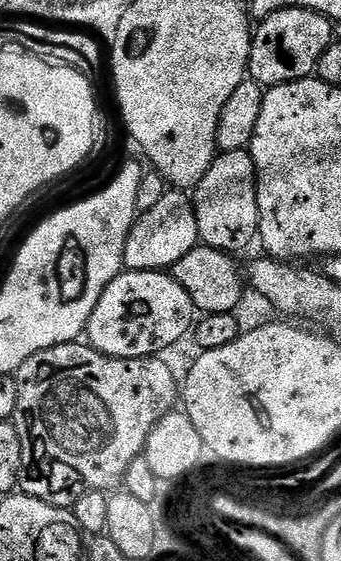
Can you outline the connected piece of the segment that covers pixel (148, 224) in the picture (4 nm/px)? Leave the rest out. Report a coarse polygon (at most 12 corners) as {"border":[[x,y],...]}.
{"border":[[171,188],[136,217],[128,270],[167,272],[200,240],[194,201]]}

